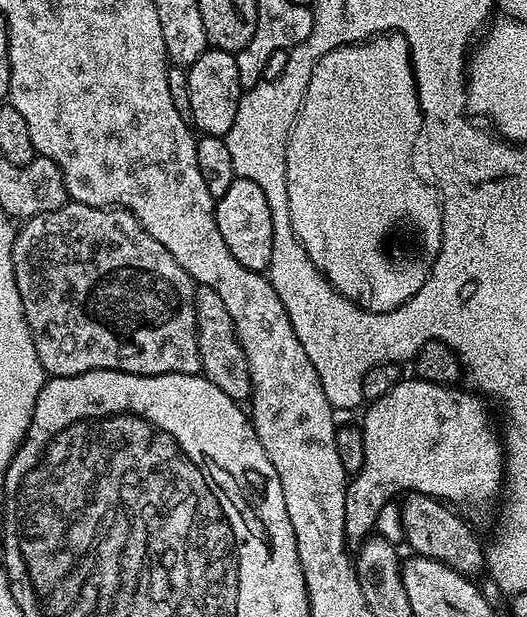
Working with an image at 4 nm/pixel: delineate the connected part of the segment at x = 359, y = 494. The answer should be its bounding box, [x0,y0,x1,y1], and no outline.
[344,378,504,545]

